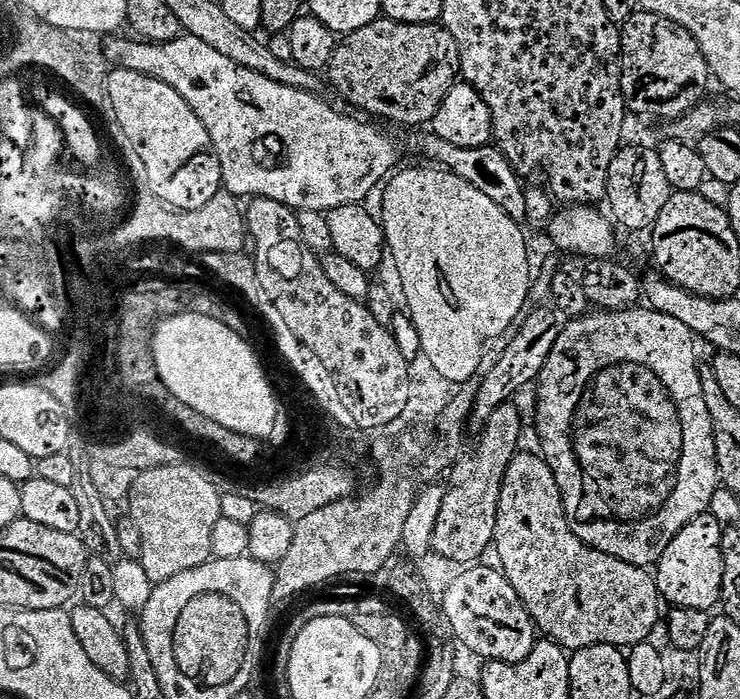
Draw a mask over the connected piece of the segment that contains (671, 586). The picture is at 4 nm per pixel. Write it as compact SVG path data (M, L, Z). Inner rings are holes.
M712 513L698 515L667 544L654 566L653 580L661 599L671 607L713 611L719 605L722 584L721 534L724 526Z

